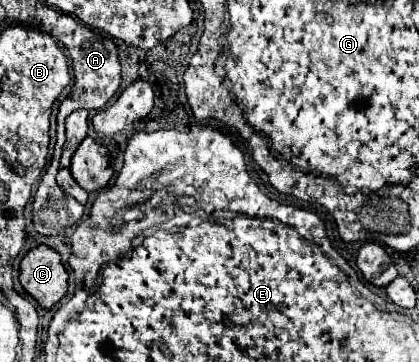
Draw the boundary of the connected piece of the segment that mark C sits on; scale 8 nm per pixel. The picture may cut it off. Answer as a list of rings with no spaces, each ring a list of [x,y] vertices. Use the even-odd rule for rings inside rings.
[[[45,245],[31,249],[23,257],[19,281],[43,309],[51,309],[67,293],[67,271],[61,257]]]

